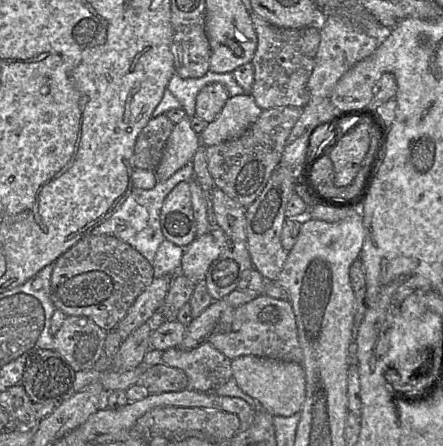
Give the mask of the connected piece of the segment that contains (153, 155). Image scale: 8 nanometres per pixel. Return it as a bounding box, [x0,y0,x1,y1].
[134,113,174,170]

